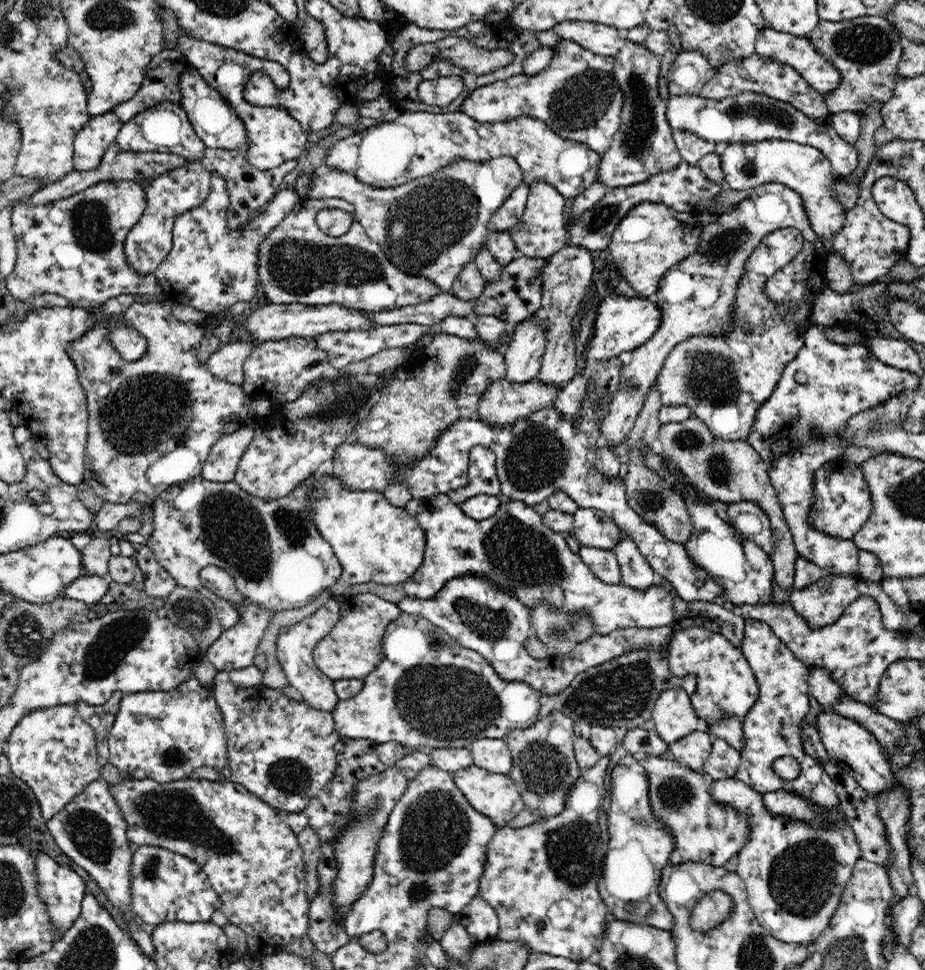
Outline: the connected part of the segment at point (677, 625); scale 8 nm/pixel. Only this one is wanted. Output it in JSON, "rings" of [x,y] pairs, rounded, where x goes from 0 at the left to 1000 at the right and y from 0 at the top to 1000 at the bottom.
{"rings":[[[726,605],[726,620],[731,637],[723,645],[732,651],[744,646],[764,647],[775,652],[797,668],[802,668],[805,639],[776,621],[737,619]]]}

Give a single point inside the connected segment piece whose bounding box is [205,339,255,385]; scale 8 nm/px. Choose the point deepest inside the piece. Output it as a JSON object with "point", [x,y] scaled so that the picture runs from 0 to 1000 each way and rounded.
{"point":[244,374]}

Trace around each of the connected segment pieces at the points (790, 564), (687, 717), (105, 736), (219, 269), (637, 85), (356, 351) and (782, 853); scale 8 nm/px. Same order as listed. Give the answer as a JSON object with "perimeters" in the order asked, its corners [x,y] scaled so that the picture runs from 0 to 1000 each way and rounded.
{"perimeters":[[[[746,430],[737,435],[722,435],[712,439],[716,468],[721,470],[743,492],[751,503],[762,511],[785,519],[813,518],[827,527],[837,554],[836,571],[832,573],[838,588],[839,602],[854,606],[858,600],[862,570],[856,549],[848,534],[840,507],[831,494],[830,481],[819,465],[808,455],[791,455],[776,452],[768,445],[761,434]]],[[[738,709],[720,710],[709,721],[704,741],[708,754],[720,767],[758,752],[758,742],[748,729],[746,715]]],[[[122,713],[119,722],[110,728],[98,728],[91,724],[81,725],[86,739],[102,752],[104,773],[110,786],[115,786],[119,781],[118,755],[130,732],[132,719],[132,714]]],[[[234,177],[228,181],[228,198],[225,205],[215,213],[197,219],[190,224],[187,233],[187,253],[185,259],[177,266],[173,274],[165,280],[170,292],[175,298],[177,308],[184,312],[197,313],[223,323],[237,323],[243,321],[257,311],[270,311],[278,303],[279,297],[279,260],[290,241],[307,227],[316,215],[321,214],[320,198],[305,196],[290,210],[288,220],[278,223],[270,229],[269,235],[262,234],[250,237],[246,234],[245,219],[249,214],[245,189]]],[[[613,21],[601,25],[598,32],[606,41],[617,41],[645,57],[664,59],[662,75],[670,88],[675,103],[670,132],[657,155],[650,160],[646,188],[658,196],[679,193],[735,170],[738,166],[721,125],[721,106],[711,96],[715,60],[695,45],[677,40],[672,33],[656,25]]],[[[426,334],[425,336],[404,336],[394,340],[376,340],[376,342],[354,342],[339,347],[344,358],[350,360],[355,366],[356,375],[364,380],[371,380],[381,373],[389,373],[400,369],[418,359],[439,359],[448,356],[458,344],[470,346],[476,344],[472,337],[463,337],[456,334]]],[[[795,801],[771,805],[768,819],[775,828],[789,830],[796,836],[804,837],[809,842],[811,862],[804,874],[800,875],[798,899],[806,912],[809,930],[812,937],[827,959],[837,967],[849,972],[874,974],[884,967],[897,954],[898,947],[908,932],[910,919],[923,899],[926,887],[931,885],[930,871],[925,859],[915,843],[893,843],[898,852],[888,851],[882,854],[876,847],[863,846],[854,842],[835,840],[826,830],[824,818],[808,810]]]]}

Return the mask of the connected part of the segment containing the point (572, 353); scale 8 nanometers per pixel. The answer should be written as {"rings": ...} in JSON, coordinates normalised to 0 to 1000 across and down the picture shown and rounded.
{"rings":[[[616,252],[594,264],[589,270],[591,271],[584,285],[587,289],[586,322],[591,329],[591,356],[579,393],[599,397],[605,402],[623,386],[623,355],[618,346],[618,330],[637,301],[642,275],[638,258]]]}

